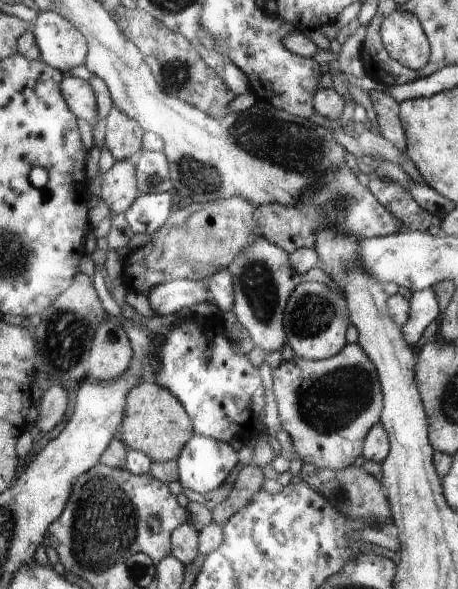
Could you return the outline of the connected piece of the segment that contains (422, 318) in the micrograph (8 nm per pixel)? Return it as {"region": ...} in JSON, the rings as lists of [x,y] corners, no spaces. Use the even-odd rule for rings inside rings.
{"region":[[[431,288],[412,293],[409,317],[407,323],[402,325],[403,333],[407,335],[407,341],[411,345],[417,344],[425,327],[435,321],[440,312],[436,295]]]}

